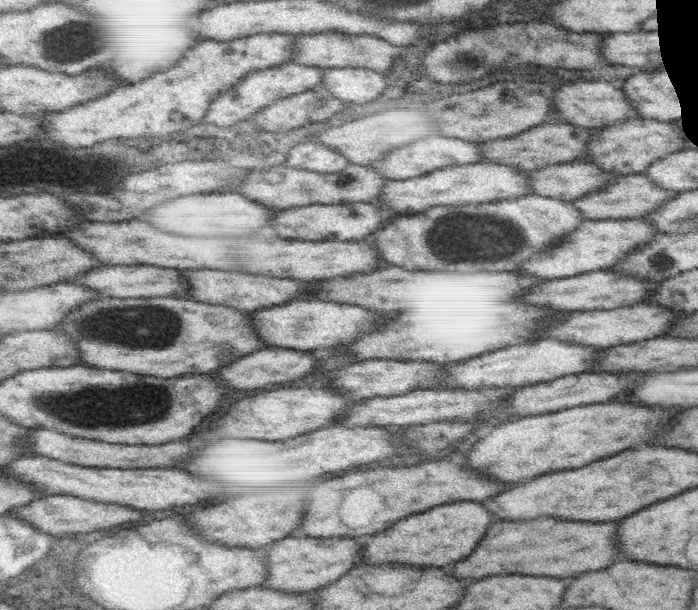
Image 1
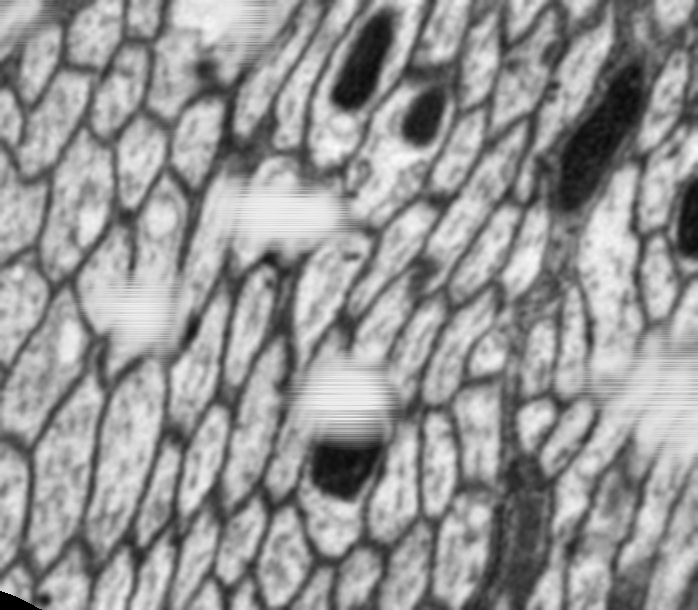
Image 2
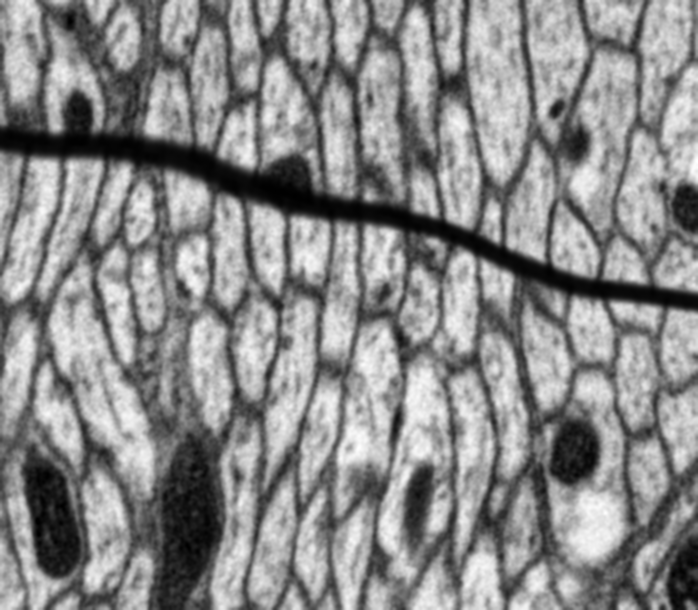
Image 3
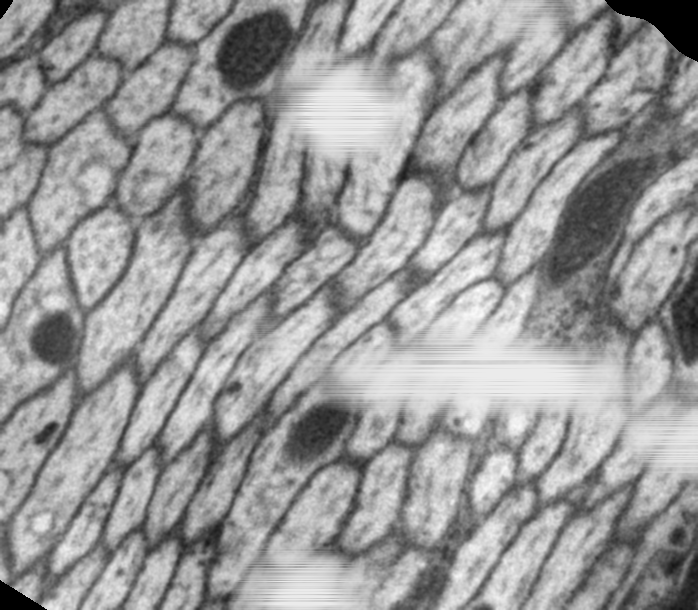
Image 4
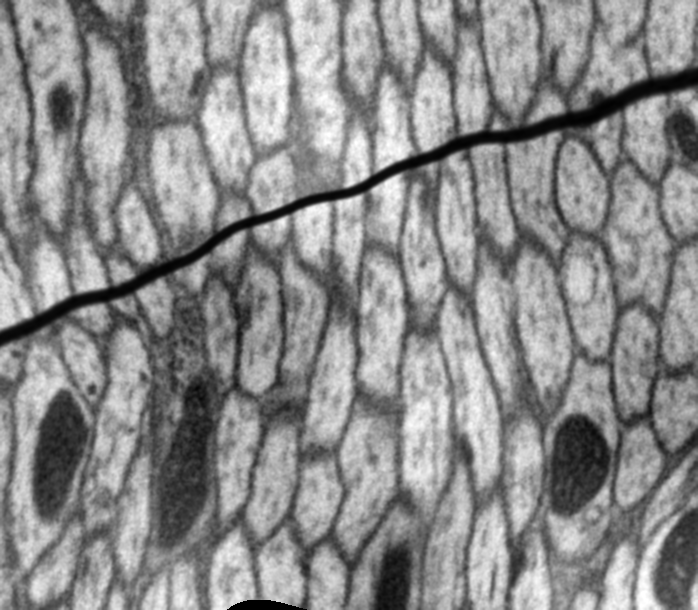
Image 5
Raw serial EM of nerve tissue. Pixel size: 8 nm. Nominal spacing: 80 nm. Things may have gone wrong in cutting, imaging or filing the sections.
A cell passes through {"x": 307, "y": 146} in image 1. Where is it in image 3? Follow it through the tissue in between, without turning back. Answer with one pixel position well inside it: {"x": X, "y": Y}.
{"x": 194, "y": 253}

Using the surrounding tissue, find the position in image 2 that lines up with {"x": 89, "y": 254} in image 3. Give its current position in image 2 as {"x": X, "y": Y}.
{"x": 587, "y": 416}

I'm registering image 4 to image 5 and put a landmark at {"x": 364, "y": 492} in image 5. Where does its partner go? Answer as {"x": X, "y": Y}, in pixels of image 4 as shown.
{"x": 442, "y": 155}

